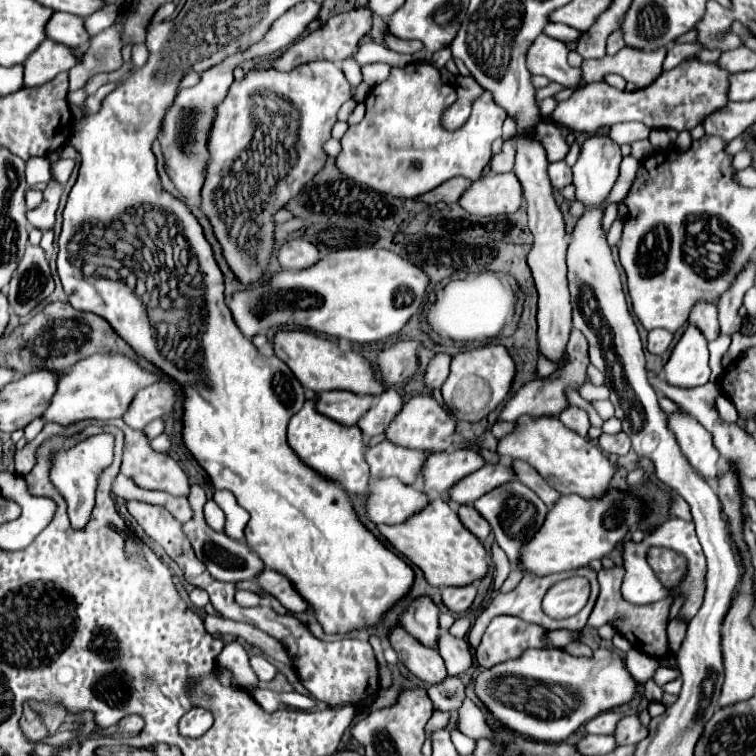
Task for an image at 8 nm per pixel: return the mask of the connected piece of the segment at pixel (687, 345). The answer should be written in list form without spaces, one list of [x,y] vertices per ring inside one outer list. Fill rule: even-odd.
[[[689,325],[679,339],[679,343],[673,347],[671,357],[663,369],[663,377],[673,387],[699,387],[709,381],[711,369],[709,369],[709,351],[707,341],[701,337],[701,331],[697,327]]]

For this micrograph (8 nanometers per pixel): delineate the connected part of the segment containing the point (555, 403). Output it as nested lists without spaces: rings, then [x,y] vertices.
[[[573,331],[569,345],[567,345],[567,361],[549,377],[545,379],[535,379],[527,385],[523,385],[503,407],[499,419],[501,421],[515,421],[521,415],[553,415],[559,417],[561,411],[565,411],[569,407],[567,401],[567,389],[581,389],[581,385],[587,383],[587,367],[589,367],[589,343],[585,339],[585,335],[581,331]]]

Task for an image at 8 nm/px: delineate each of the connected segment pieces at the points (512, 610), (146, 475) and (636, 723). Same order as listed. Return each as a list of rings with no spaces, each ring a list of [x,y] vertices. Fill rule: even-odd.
[[[579,567],[579,569],[571,569],[571,571],[563,571],[563,573],[545,575],[545,577],[537,577],[535,573],[527,571],[525,577],[521,579],[521,583],[519,583],[513,591],[509,591],[509,593],[497,593],[495,599],[485,607],[485,611],[477,617],[475,625],[473,625],[471,631],[469,631],[469,643],[471,643],[473,649],[477,649],[477,645],[481,643],[481,635],[485,633],[485,627],[487,627],[489,621],[491,621],[493,617],[497,617],[497,615],[513,615],[513,617],[519,617],[519,619],[523,619],[523,621],[527,621],[527,623],[537,623],[537,625],[541,625],[541,627],[545,627],[545,629],[549,629],[549,631],[553,631],[553,629],[583,629],[583,627],[587,625],[587,619],[589,619],[591,609],[593,609],[593,605],[595,605],[597,593],[599,593],[597,575],[595,575],[595,571],[593,571],[591,567]],[[575,575],[583,575],[583,577],[589,579],[589,583],[591,583],[591,597],[589,597],[589,603],[583,607],[583,611],[581,611],[577,617],[563,619],[563,621],[555,621],[555,619],[547,617],[547,615],[541,611],[541,599],[543,599],[543,593],[545,593],[545,591],[551,587],[551,583],[555,583],[557,579],[567,579],[567,577],[575,577]]]
[[[115,419],[113,425],[117,425],[125,433],[125,449],[123,449],[123,463],[121,463],[123,475],[131,475],[131,479],[143,489],[159,489],[159,491],[167,491],[175,497],[189,497],[189,479],[173,457],[153,451],[147,435],[143,431],[131,429],[129,425],[123,423],[123,419]]]
[[[639,715],[621,719],[621,723],[617,725],[617,731],[615,731],[615,739],[619,745],[625,745],[625,743],[635,745],[635,743],[643,741],[647,735],[649,735],[649,727],[641,723]]]

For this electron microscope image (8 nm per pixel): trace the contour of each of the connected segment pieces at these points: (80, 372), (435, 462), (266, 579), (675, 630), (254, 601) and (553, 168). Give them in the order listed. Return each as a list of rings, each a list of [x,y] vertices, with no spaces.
[[[105,353],[105,355],[91,355],[83,359],[75,367],[67,369],[65,375],[59,379],[57,391],[45,411],[45,421],[55,421],[61,425],[69,425],[83,419],[115,419],[123,417],[129,409],[131,401],[135,399],[137,391],[161,381],[161,373],[153,373],[143,369],[139,363],[129,359],[125,353]]]
[[[473,449],[457,451],[439,451],[429,455],[425,465],[425,493],[439,495],[449,491],[463,477],[479,471],[485,465],[485,459]]]
[[[267,569],[257,579],[259,579],[261,587],[267,593],[271,593],[273,597],[277,597],[291,613],[309,611],[309,603],[305,599],[301,599],[299,591],[293,587],[293,583],[285,575],[281,575],[281,573],[273,571],[273,569]]]
[[[673,619],[669,625],[667,625],[667,637],[669,637],[669,649],[675,653],[679,647],[681,647],[681,641],[685,637],[685,629],[687,625],[681,623],[679,619]]]
[[[237,591],[235,601],[237,601],[241,607],[257,607],[257,605],[261,603],[261,595],[251,593],[251,591]]]
[[[557,161],[557,163],[549,163],[549,177],[555,189],[563,189],[567,185],[573,183],[573,173],[571,167],[565,161]]]

